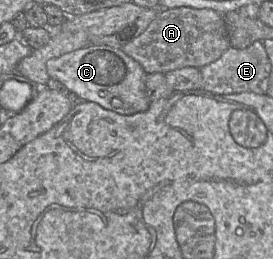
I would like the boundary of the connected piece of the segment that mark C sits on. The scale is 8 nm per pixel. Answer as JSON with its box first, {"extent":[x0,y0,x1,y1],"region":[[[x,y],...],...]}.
{"extent":[46,45,150,114],"region":[[[88,45],[48,60],[46,69],[50,78],[60,81],[70,92],[119,114],[144,112],[150,106],[145,86],[147,73],[119,47]]]}

